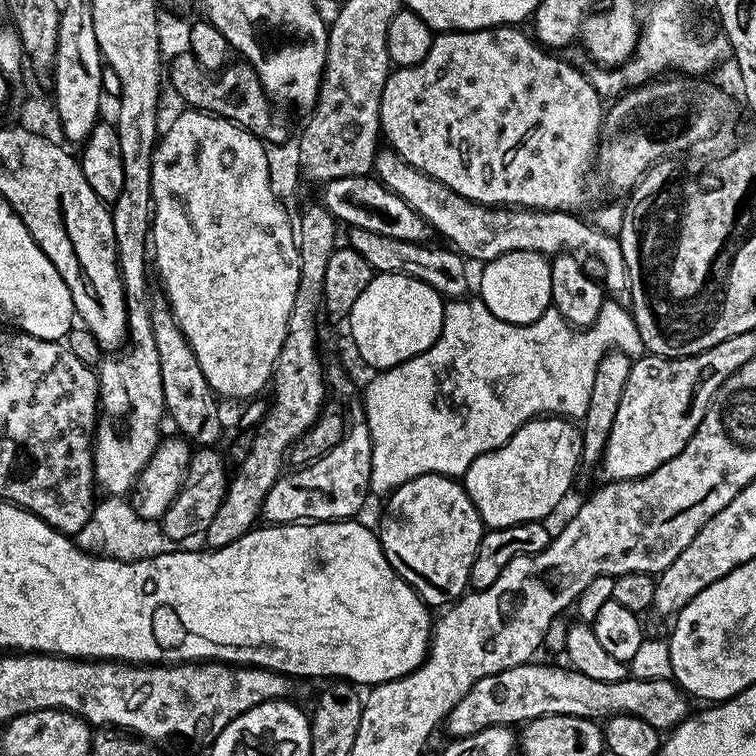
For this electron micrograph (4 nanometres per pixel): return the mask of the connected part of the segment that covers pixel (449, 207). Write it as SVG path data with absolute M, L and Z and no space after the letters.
M380 150L374 165L375 179L385 184L402 202L414 206L422 218L432 227L437 237L445 236L447 243L469 261L487 262L514 250L541 252L549 258L557 254L580 254L585 248L604 267L602 283L609 293L628 292L628 267L622 254L619 239L603 233L587 219L579 220L579 215L569 212L546 212L539 208L510 208L476 204L462 198L450 186L430 178L410 166L396 152Z

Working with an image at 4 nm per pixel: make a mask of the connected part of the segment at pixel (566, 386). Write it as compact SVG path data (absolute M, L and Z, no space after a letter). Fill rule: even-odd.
M478 298L449 299L444 305L444 321L442 322L441 336L437 338L437 341L424 353L419 353L393 368L377 371L373 381L363 389L365 416L363 416L363 419L368 425L370 438L372 439L369 489L373 493L384 492L383 494L388 494L419 476L435 474L453 478L463 477L464 472L470 466L470 462L474 462L474 458L503 446L527 420L535 420L541 414L551 414L565 418L584 417L586 406L590 406L590 394L594 391L594 374L598 374L598 366L604 355L615 350L625 352L627 356L639 358L646 352L642 338L638 334L636 319L633 318L631 311L625 305L623 308L616 300L619 299L605 299L596 321L588 328L578 329L568 324L566 318L562 318L562 314L554 307L547 308L542 314L542 318L538 318L532 324L511 324L494 318L494 314L490 314L490 310L486 310L486 306Z

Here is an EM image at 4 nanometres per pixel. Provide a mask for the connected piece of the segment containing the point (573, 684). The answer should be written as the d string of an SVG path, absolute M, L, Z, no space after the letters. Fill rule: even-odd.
M529 662L510 670L490 674L474 686L458 702L446 717L449 737L459 738L476 734L490 726L523 726L529 720L550 714L570 714L603 722L610 716L633 716L650 722L657 730L677 728L690 715L689 697L674 679L639 680L629 678L618 682L598 682L598 678L586 678L586 674L571 666L555 668L552 664Z

